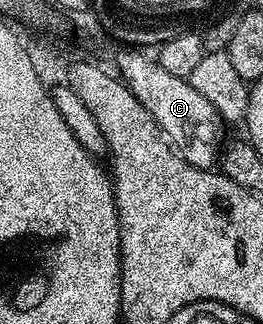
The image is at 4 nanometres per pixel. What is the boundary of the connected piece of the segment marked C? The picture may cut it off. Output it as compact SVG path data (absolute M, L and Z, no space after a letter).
M121 50L117 56L116 69L120 79L161 127L165 139L188 164L196 168L212 169L219 156L217 132L213 129L219 124L217 112L211 102L207 102L207 98L203 98L203 94L199 94L199 90L189 84L186 77L167 74L167 70L157 65L156 59L149 57L148 60L145 56L148 55L141 50Z

